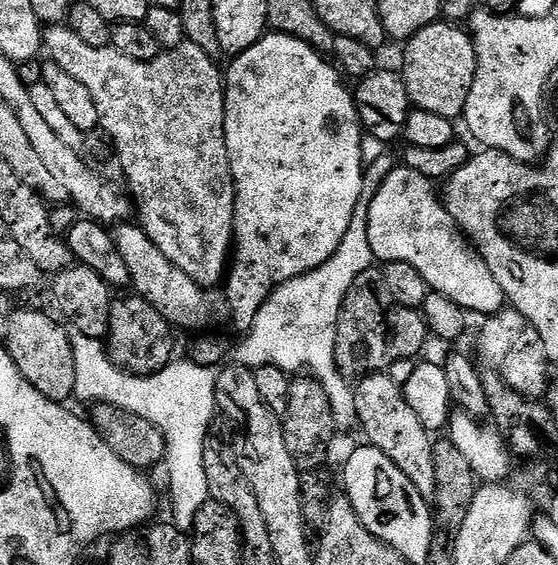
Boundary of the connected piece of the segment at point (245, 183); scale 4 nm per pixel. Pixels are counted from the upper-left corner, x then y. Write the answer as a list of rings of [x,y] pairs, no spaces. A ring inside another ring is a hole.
[[[267,32],[248,51],[237,54],[224,73],[226,87],[226,110],[224,111],[224,135],[228,147],[230,170],[234,180],[234,240],[232,242],[232,264],[224,277],[224,292],[230,304],[233,324],[238,324],[242,331],[249,330],[254,316],[260,307],[270,298],[270,292],[288,279],[296,279],[324,263],[340,247],[340,239],[348,232],[348,223],[362,198],[362,178],[364,166],[361,161],[361,139],[364,134],[362,122],[358,120],[358,106],[354,104],[353,92],[348,88],[343,74],[327,58],[300,39],[287,33]]]

